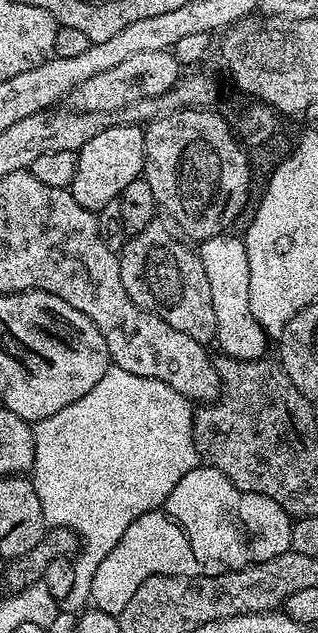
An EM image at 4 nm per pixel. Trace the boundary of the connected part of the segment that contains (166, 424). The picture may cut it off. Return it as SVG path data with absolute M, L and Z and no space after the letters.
M110 365L107 373L103 373L103 378L99 380L99 385L95 385L95 389L91 389L91 393L79 397L79 401L67 405L67 409L59 409L59 413L39 421L33 427L35 457L33 458L31 478L35 493L39 493L39 505L43 505L43 517L50 528L67 527L70 532L76 533L79 538L79 550L81 549L81 552L75 555L73 559L75 589L71 589L71 593L67 593L67 597L60 600L60 610L74 613L81 613L86 610L91 593L91 577L95 577L95 569L99 569L103 557L107 557L107 553L111 553L111 549L115 549L115 545L119 545L123 533L127 533L127 529L139 516L153 511L156 507L161 507L163 501L171 493L171 489L175 489L175 485L179 485L179 481L183 481L183 477L187 477L187 473L191 473L191 469L198 466L197 446L193 444L193 416L195 411L194 408L189 407L192 407L190 400L184 399L179 393L175 393L175 389L171 389L163 381L139 377L135 373L127 373L127 369L119 369Z

